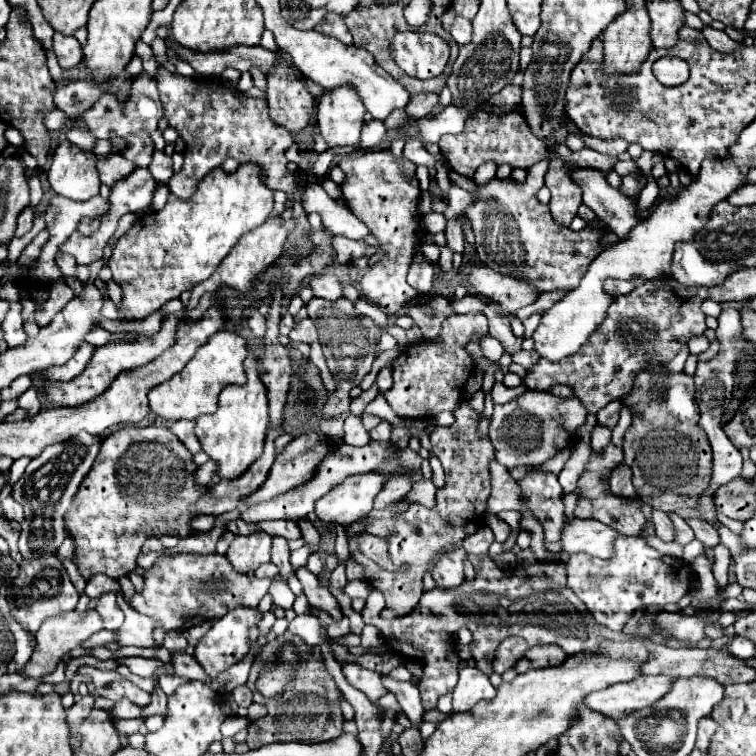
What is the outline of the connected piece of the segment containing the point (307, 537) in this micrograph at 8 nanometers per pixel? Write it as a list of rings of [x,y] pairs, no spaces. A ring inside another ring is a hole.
[[[300,519],[298,525],[302,532],[302,538],[305,544],[310,547],[310,553],[316,553],[319,550],[320,533],[317,528],[308,520]]]

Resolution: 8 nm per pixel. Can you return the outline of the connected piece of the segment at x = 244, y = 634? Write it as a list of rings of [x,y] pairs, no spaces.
[[[238,606],[230,610],[226,616],[216,620],[216,624],[208,630],[206,636],[202,636],[202,642],[198,642],[194,650],[196,662],[206,670],[208,676],[218,676],[220,672],[228,670],[230,666],[242,662],[246,654],[250,652],[250,628],[258,626],[262,620],[262,610],[258,606]]]

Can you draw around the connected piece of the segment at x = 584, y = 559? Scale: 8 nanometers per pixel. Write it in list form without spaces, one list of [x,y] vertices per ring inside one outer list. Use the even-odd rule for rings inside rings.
[[[626,536],[616,540],[614,558],[602,560],[590,554],[572,554],[566,562],[566,572],[568,586],[594,614],[596,622],[610,630],[622,630],[638,608],[678,602],[688,592],[692,574],[688,564],[672,556],[662,556],[658,550],[650,548],[644,538]]]

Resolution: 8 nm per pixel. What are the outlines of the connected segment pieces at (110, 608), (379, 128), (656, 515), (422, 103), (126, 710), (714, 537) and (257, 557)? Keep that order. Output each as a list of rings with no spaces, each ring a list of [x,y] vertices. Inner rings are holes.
[[[104,594],[104,596],[100,596],[96,610],[104,618],[104,628],[106,630],[118,630],[122,626],[124,614],[122,614],[122,610],[116,604],[116,594]]]
[[[373,119],[363,124],[360,140],[353,150],[374,150],[383,141],[387,129],[382,120]]]
[[[652,510],[652,522],[654,522],[654,528],[656,528],[656,536],[660,540],[664,540],[664,542],[674,540],[674,526],[672,526],[672,520],[668,518],[666,512]]]
[[[416,94],[410,98],[410,102],[406,104],[406,112],[414,118],[422,118],[426,114],[430,114],[434,110],[434,106],[438,106],[440,96],[438,94]]]
[[[122,698],[114,704],[114,714],[116,718],[138,718],[142,714],[142,706],[136,706],[134,702],[130,702],[128,698]]]
[[[688,518],[686,520],[690,524],[690,528],[694,530],[696,538],[706,546],[706,548],[712,548],[712,546],[718,546],[720,544],[720,536],[716,532],[716,528],[700,518]]]
[[[262,532],[236,536],[226,552],[226,558],[240,574],[252,574],[260,564],[270,560],[270,536]]]

